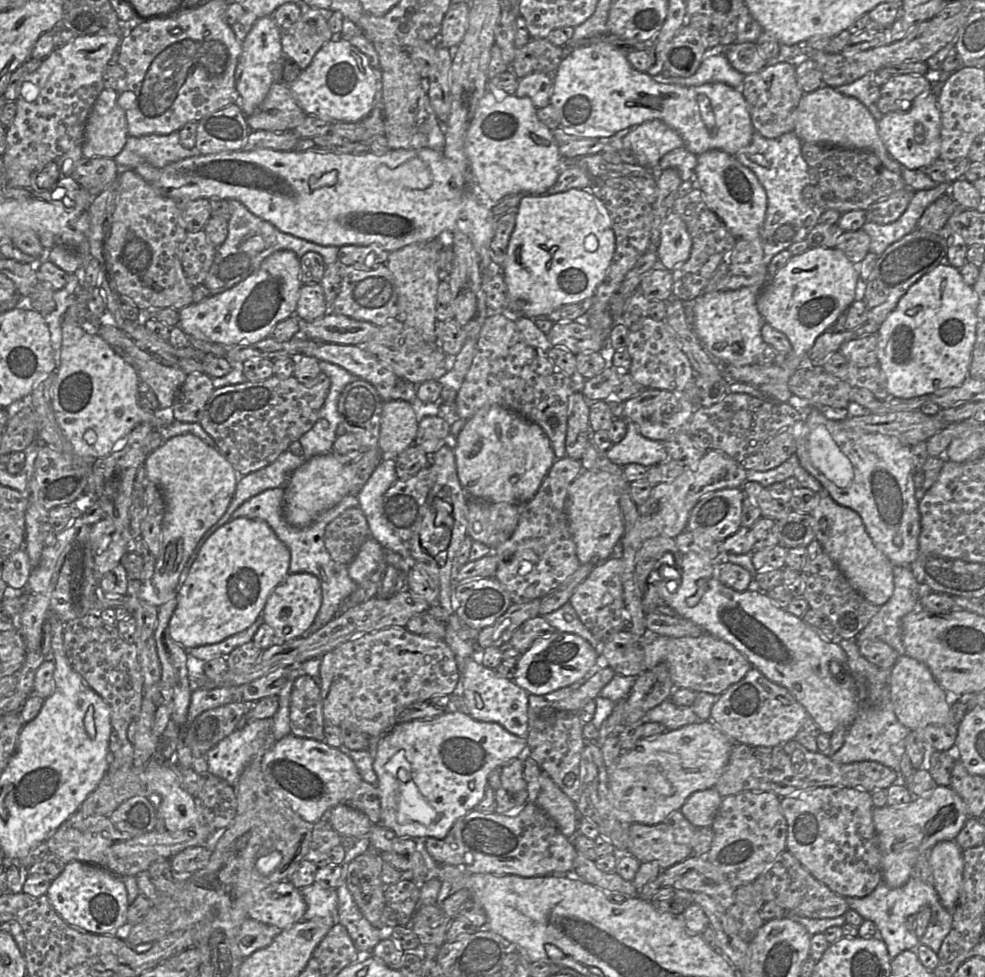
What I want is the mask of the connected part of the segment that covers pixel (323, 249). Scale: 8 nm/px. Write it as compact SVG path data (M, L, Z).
M229 200L229 203L230 219L228 220L228 236L224 243L217 248L214 261L203 282L203 285L209 289L211 296L220 294L245 280L258 270L268 256L277 251L292 251L298 258L301 258L307 252L316 252L323 258L326 266L339 262L338 247L321 246L283 233L272 224L251 213L241 202Z

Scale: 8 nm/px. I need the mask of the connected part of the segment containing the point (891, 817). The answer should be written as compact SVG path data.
M936 786L927 796L913 796L905 805L877 808L872 811L881 848L882 880L890 888L899 888L912 876L921 853L941 841L954 840L968 819L961 797L950 786Z

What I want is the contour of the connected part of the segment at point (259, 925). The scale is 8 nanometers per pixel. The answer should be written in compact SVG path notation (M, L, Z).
M247 918L239 929L238 947L243 958L272 943L280 930L274 926Z

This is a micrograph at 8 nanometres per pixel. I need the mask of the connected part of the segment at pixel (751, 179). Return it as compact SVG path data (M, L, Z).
M708 150L697 156L694 181L705 203L737 239L761 237L767 211L767 195L754 173L737 161L734 155L721 150Z

